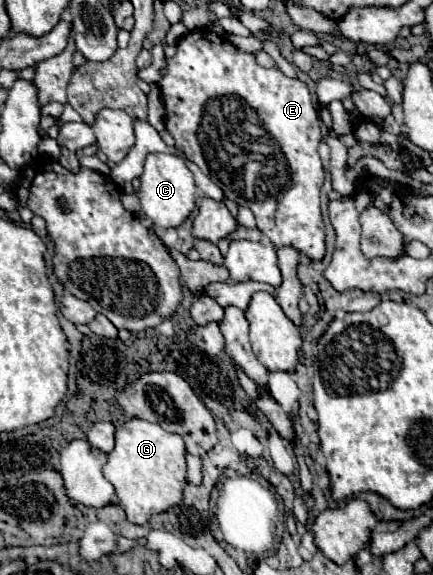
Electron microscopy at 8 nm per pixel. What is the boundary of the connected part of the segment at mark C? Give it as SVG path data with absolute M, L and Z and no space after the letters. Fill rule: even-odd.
M151 153L145 159L145 171L141 175L139 187L141 207L145 215L161 227L177 227L185 221L185 217L197 205L197 189L193 183L193 175L185 165L185 159L173 153Z

